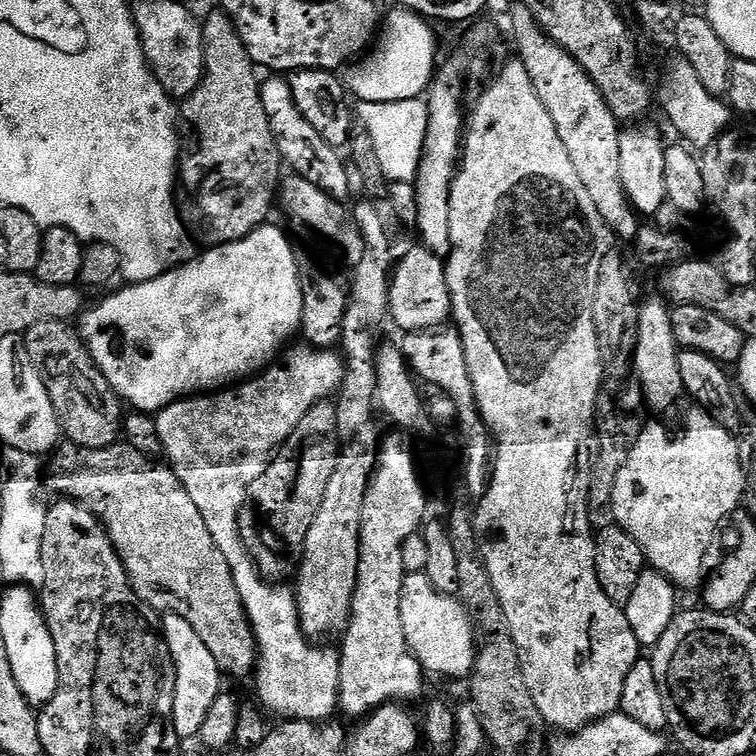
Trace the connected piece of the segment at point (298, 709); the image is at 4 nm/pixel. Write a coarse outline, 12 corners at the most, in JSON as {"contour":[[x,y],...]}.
{"contour":[[307,342],[175,400],[163,455],[230,562],[256,635],[255,699],[328,722],[340,654],[240,537],[249,486],[344,362]]}

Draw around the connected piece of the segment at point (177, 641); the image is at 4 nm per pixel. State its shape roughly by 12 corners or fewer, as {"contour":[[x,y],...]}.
{"contour":[[186,618],[162,631],[174,658],[174,730],[199,737],[222,673]]}

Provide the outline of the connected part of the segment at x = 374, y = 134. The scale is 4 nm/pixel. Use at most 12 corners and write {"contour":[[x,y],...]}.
{"contour":[[423,99],[361,103],[388,182],[415,181],[424,153]]}

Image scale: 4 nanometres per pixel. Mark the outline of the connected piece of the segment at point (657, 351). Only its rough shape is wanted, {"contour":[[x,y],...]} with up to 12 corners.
{"contour":[[639,307],[632,372],[646,408],[683,397],[671,309]]}

